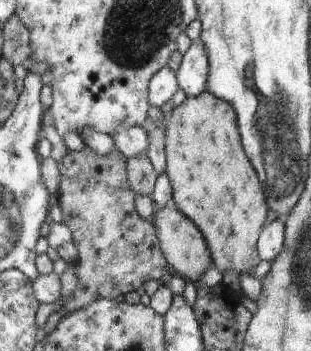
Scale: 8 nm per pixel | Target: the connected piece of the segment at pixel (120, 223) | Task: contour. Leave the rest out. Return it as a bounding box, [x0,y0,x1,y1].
[44,147,168,334]

